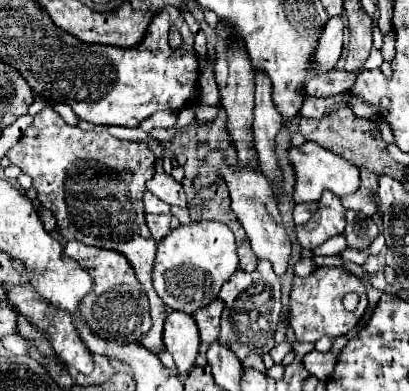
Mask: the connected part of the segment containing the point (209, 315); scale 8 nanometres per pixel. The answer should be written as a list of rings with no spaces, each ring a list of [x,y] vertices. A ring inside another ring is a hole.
[[[215,299],[215,303],[209,303],[207,307],[199,309],[193,317],[197,321],[197,327],[199,327],[199,333],[201,333],[201,345],[199,345],[199,357],[195,361],[195,365],[205,365],[207,359],[205,359],[205,353],[207,353],[207,347],[217,341],[217,335],[219,335],[219,317],[221,317],[221,311],[223,311],[223,303],[219,299]]]

